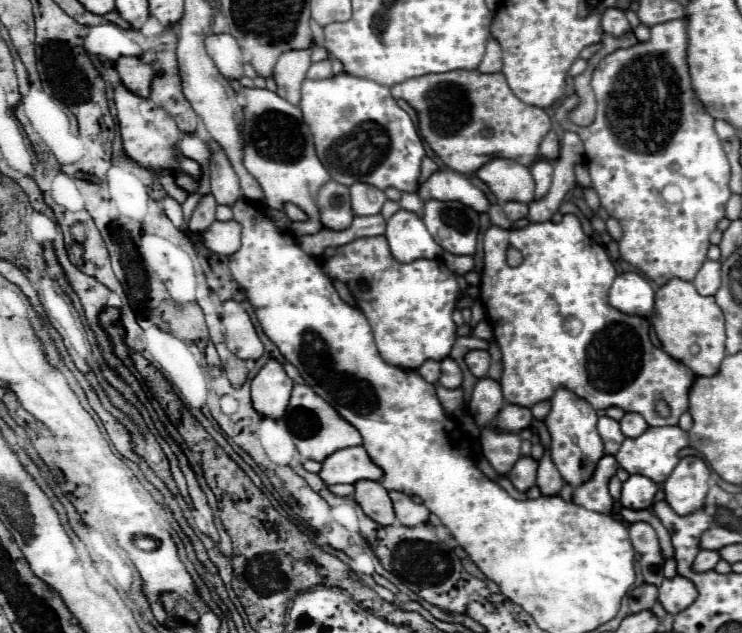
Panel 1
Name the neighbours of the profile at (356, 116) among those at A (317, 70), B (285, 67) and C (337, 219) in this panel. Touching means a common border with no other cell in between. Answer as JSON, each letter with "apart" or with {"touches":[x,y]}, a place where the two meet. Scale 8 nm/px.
{"A":{"touches":[319,79]},"B":{"touches":[300,91]},"C":{"touches":[340,182]}}

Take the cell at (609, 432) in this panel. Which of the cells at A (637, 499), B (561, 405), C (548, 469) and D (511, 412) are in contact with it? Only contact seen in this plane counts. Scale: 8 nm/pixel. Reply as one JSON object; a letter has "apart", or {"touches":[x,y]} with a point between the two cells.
{"A":"apart","B":{"touches":[599,435]},"C":"apart","D":"apart"}

